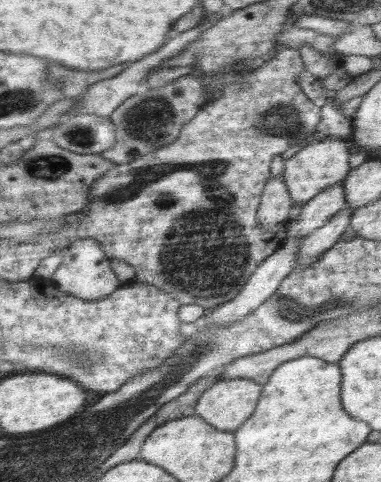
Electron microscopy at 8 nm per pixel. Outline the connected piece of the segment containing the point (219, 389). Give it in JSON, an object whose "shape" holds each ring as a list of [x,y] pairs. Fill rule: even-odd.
{"shape":[[[247,378],[233,380],[218,380],[199,397],[194,406],[194,414],[221,431],[235,431],[246,422],[255,410],[257,401],[261,397],[262,386],[258,382]]]}

